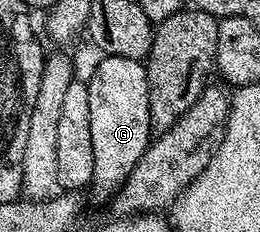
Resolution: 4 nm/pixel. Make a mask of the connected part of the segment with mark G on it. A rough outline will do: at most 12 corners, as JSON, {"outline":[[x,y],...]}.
{"outline":[[147,70],[87,76],[92,191],[112,197],[151,143]]}

